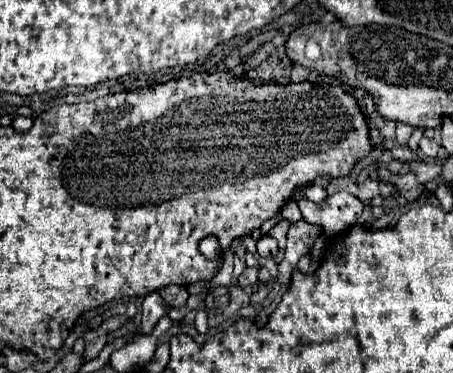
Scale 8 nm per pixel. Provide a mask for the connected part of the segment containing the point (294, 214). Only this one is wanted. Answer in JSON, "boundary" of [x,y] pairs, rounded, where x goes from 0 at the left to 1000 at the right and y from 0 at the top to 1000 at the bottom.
{"boundary":[[[638,536],[618,566],[625,584],[634,587],[642,598],[651,598],[667,587],[664,566],[649,536]]]}

